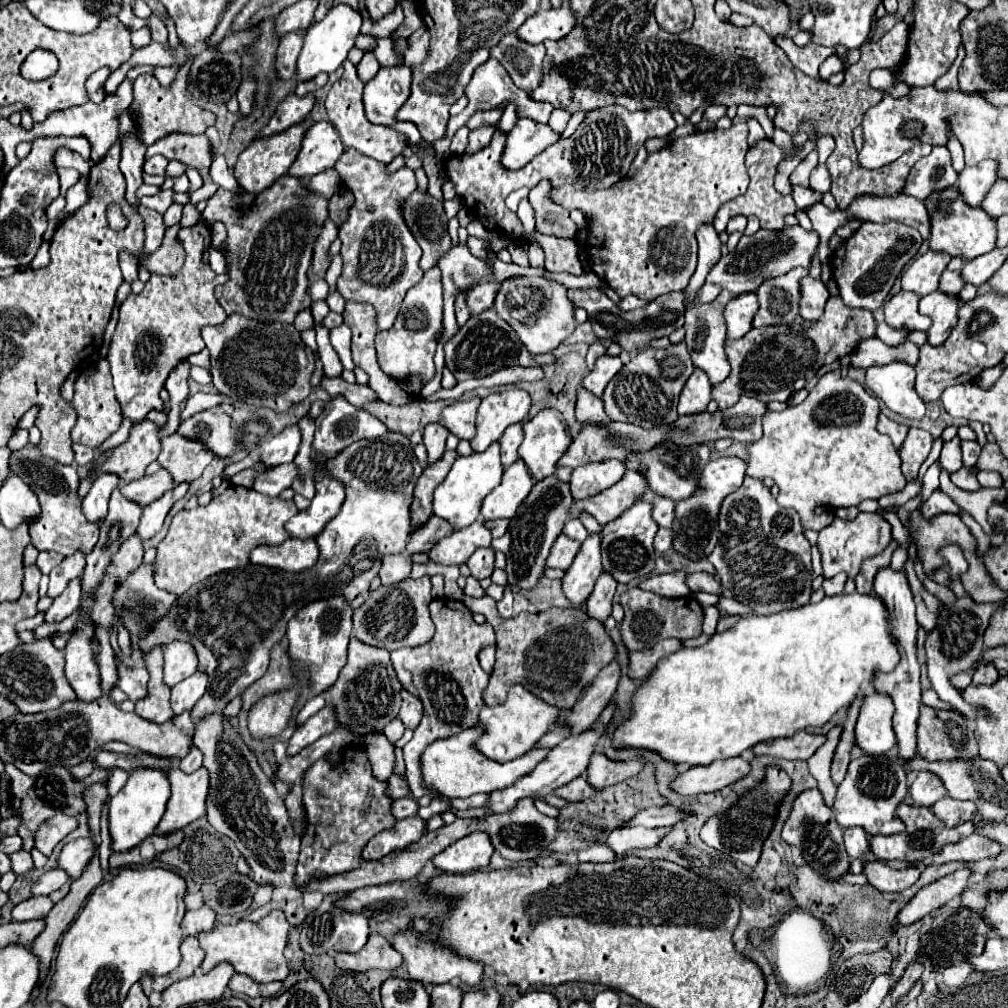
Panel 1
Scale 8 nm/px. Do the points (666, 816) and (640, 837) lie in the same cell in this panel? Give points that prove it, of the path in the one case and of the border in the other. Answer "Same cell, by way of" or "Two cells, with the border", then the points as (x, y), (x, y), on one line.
Two cells, with the border (621, 827), (631, 828), (643, 826), (646, 828), (670, 828)

